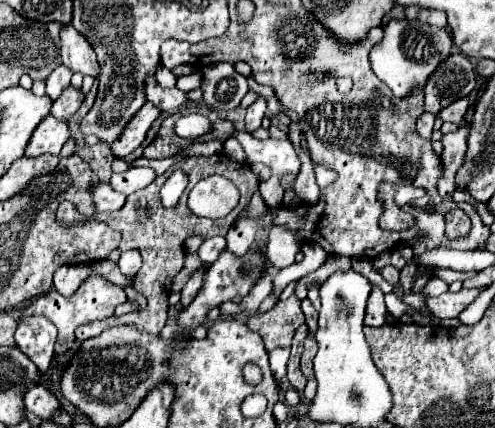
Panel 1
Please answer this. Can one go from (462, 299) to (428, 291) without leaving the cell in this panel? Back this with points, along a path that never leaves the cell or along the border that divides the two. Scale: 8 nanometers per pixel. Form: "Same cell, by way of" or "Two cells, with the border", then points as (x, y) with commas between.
Two cells, with the border (427, 298), (440, 297), (440, 295), (447, 293), (449, 290)

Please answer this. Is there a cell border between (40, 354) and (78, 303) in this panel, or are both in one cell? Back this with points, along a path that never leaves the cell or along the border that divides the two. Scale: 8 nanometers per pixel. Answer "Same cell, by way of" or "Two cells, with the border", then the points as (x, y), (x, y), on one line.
Two cells, with the border (22, 316), (35, 314), (43, 315), (44, 317), (46, 317), (46, 319), (49, 319), (56, 326), (57, 341), (55, 344), (55, 354)

